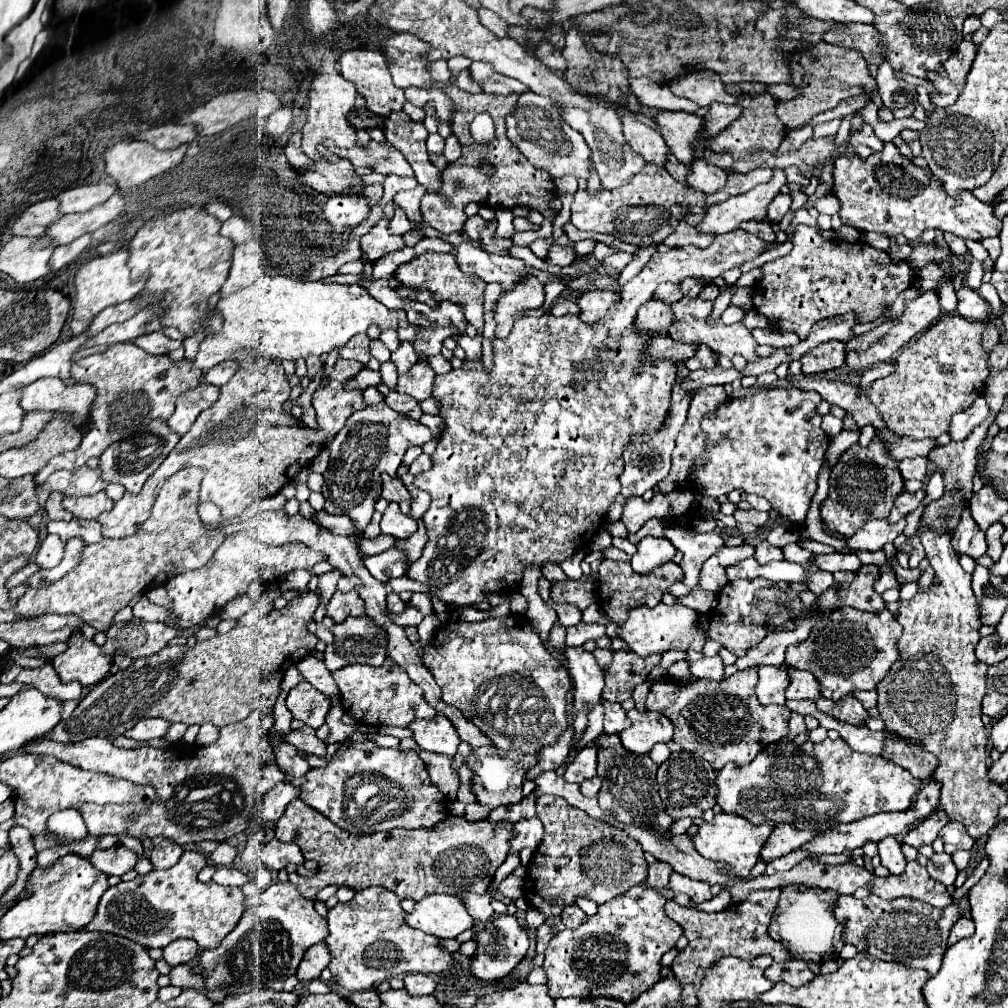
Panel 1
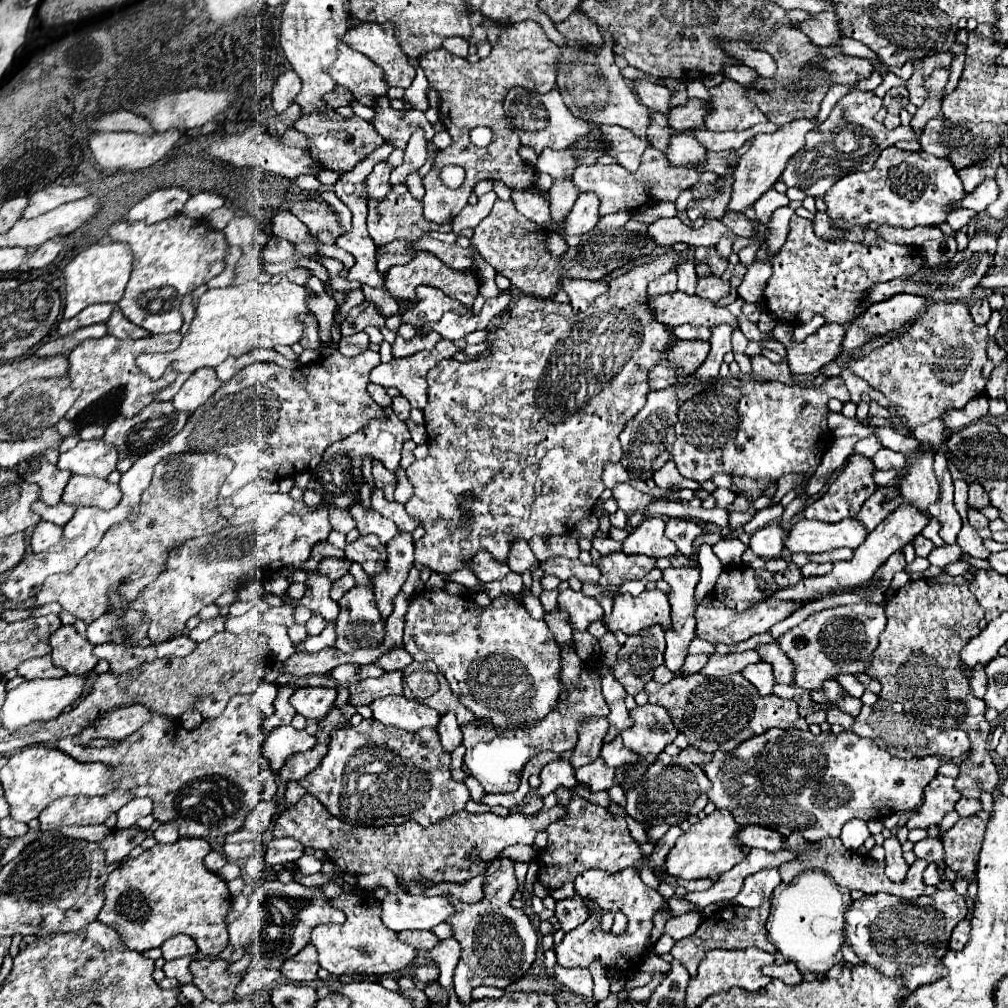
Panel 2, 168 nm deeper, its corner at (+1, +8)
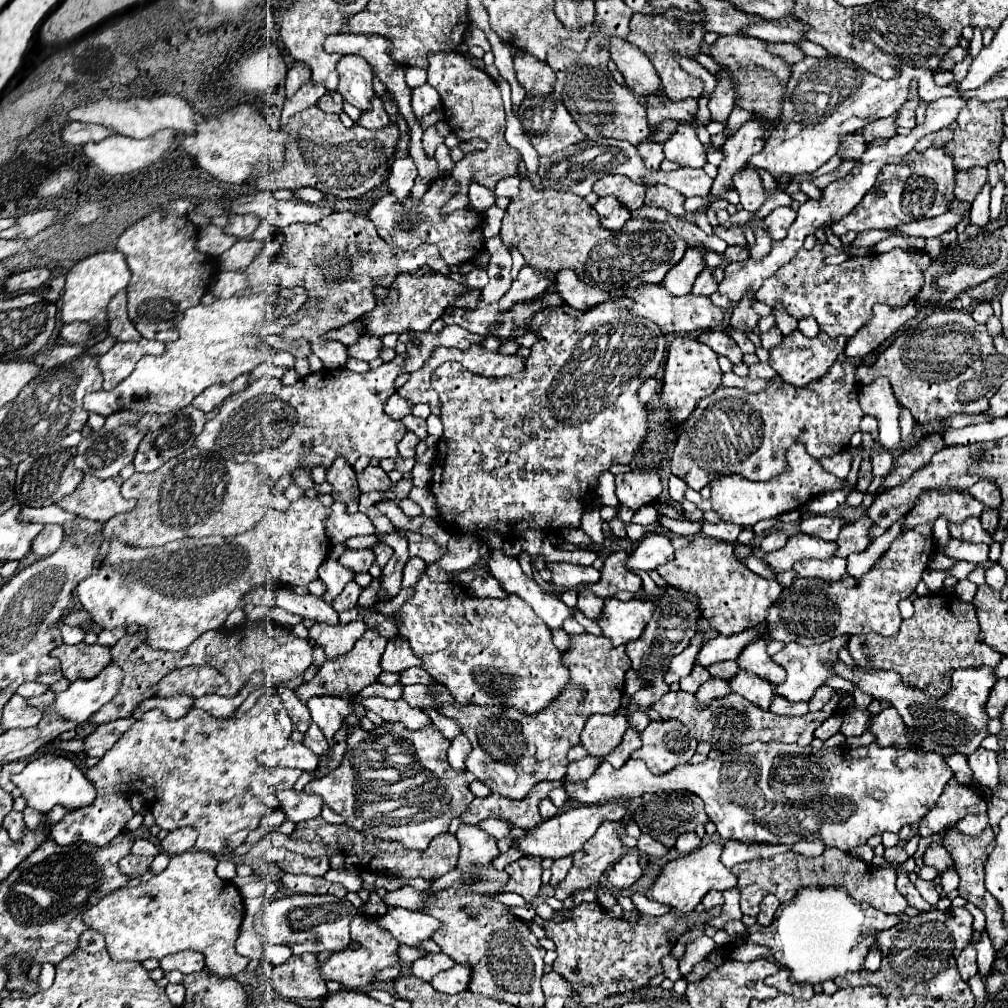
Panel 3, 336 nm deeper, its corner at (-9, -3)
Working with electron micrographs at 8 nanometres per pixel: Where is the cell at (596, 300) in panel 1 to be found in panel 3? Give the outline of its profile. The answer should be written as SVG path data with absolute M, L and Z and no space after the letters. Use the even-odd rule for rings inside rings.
M562 269L560 273L556 273L554 279L556 279L558 293L564 297L564 301L572 309L588 311L588 309L592 309L592 307L610 299L608 291L582 283L572 269Z

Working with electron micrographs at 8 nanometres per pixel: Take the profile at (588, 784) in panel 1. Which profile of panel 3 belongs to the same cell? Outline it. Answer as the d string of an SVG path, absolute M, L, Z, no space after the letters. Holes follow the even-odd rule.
M780 741L770 743L748 743L738 751L718 755L716 759L706 759L698 765L678 765L666 775L654 775L648 771L644 761L628 759L620 769L614 769L606 761L596 769L596 773L580 783L572 785L572 799L584 805L604 803L612 799L632 799L644 793L662 793L662 791L690 791L698 795L708 807L708 817L716 825L716 831L724 841L744 841L744 843L798 843L802 839L814 841L820 839L828 847L840 851L852 851L858 845L864 845L872 835L882 835L886 831L898 833L904 825L912 825L928 813L938 801L944 785L954 777L952 769L946 765L944 757L936 753L926 753L924 757L906 751L898 755L896 747L880 747L876 743L860 749L848 747L822 747L812 749L800 745L786 745Z

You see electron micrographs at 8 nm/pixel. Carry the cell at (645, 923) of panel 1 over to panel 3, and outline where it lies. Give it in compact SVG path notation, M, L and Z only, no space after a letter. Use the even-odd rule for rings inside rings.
M624 853L624 857L608 871L606 879L614 887L630 887L642 877L642 867L638 863L638 853Z

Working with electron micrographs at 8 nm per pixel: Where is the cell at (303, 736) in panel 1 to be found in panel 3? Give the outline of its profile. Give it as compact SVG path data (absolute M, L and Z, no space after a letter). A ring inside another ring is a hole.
M288 741L284 749L260 753L258 761L268 769L294 767L302 771L314 771L318 767L318 757L308 747L304 747L302 743L294 743L294 741Z

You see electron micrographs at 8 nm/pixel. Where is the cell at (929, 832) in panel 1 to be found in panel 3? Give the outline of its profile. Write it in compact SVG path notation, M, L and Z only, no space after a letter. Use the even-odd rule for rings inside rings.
M956 779L948 781L940 801L920 821L920 835L930 837L954 827L968 813L984 813L988 809L986 799L980 797L968 785L960 785Z

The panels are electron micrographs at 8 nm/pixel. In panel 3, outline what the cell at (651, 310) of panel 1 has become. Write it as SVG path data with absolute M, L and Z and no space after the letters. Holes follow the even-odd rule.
M692 245L686 249L684 257L680 263L676 263L664 277L662 285L672 293L672 295L688 295L692 291L692 283L698 277L698 273L706 267L704 263L706 247L702 245Z

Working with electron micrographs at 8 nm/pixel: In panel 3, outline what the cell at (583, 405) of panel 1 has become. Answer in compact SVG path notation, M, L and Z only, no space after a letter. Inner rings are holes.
M618 299L618 301L606 301L596 305L594 309L586 311L582 317L570 317L568 313L564 313L560 307L548 307L544 311L540 311L534 319L532 319L532 329L534 333L540 337L536 345L532 345L530 357L528 357L528 365L522 373L498 377L484 377L484 375L476 375L470 373L468 369L464 369L460 363L442 363L440 367L434 369L432 373L432 387L436 389L436 393L440 395L442 401L442 423L444 423L444 435L442 441L438 443L438 455L432 463L432 483L430 489L436 497L436 505L438 505L438 517L448 525L448 531L468 531L468 529L476 529L476 523L486 523L492 529L496 529L498 533L506 535L520 535L526 529L540 529L540 531L560 531L562 525L566 527L580 527L580 517L584 513L584 505L590 503L590 495L596 489L598 483L598 473L610 469L616 463L628 465L632 461L632 457L636 455L640 443L646 437L648 431L648 413L646 413L646 405L636 397L636 391L640 389L640 385L648 379L654 377L662 355L666 351L666 337L664 333L658 331L658 327L654 329L636 329L636 323L628 323L628 299Z

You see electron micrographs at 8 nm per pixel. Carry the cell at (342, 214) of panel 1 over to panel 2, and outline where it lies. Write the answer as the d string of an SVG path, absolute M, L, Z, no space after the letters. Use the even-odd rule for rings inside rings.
M380 162L374 166L374 170L370 172L370 176L366 178L366 196L368 200L382 200L388 192L388 178L390 178L392 168L386 162Z

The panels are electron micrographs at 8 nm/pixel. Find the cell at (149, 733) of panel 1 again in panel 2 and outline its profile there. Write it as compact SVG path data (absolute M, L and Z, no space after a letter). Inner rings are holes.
M134 704L128 708L116 708L110 710L104 718L94 722L98 738L112 738L112 740L122 740L136 730L140 730L148 720L152 718L150 710L142 704Z

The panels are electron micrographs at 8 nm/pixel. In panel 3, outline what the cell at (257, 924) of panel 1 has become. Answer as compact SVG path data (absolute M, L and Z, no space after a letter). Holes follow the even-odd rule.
M286 895L272 899L262 915L262 937L272 945L288 945L294 955L340 951L350 943L350 921L358 909L334 895Z

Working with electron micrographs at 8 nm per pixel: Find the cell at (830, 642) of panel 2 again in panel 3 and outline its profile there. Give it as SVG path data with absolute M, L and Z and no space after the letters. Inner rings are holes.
M832 637L828 639L826 643L822 645L810 645L810 647L804 647L800 643L788 643L780 653L776 653L772 659L776 663L780 663L784 669L786 669L786 677L784 677L784 683L780 685L772 685L774 687L774 693L788 699L788 701L810 701L814 691L818 687L824 685L824 681L828 677L832 677L834 673L830 671L830 663L834 663L838 659L838 649L848 645L848 637Z

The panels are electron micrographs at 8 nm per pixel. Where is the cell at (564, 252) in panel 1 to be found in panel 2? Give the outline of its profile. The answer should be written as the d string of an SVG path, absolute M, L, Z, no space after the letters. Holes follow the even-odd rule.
M584 192L578 196L572 212L566 216L564 226L560 230L562 236L580 236L594 228L598 222L598 198L592 192Z

